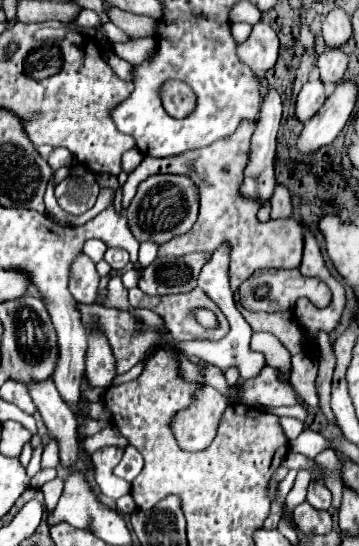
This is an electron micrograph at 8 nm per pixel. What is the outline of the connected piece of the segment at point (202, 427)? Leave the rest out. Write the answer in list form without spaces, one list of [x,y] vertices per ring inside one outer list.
[[[204,386],[196,394],[196,402],[186,410],[178,412],[172,422],[172,430],[180,448],[192,452],[204,450],[212,442],[218,420],[228,404],[230,402],[218,390]]]

